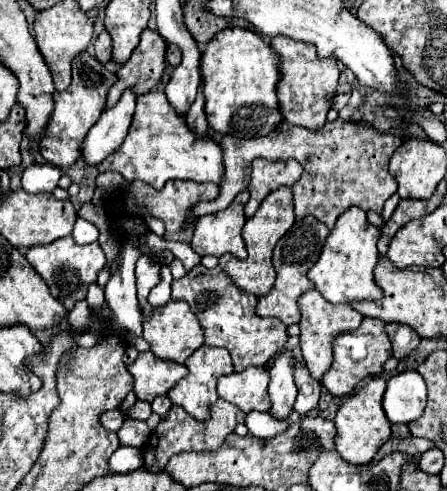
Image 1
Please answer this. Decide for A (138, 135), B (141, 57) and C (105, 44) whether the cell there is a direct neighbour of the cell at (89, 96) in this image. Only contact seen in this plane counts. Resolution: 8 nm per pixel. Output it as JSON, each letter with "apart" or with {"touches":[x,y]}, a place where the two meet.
{"A":"apart","B":{"touches":[109,88]},"C":{"touches":[98,60]}}

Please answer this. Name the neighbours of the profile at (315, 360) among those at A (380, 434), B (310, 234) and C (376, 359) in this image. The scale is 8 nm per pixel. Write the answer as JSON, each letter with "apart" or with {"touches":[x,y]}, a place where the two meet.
{"A":"apart","B":{"touches":[299,305]},"C":{"touches":[333,343]}}

